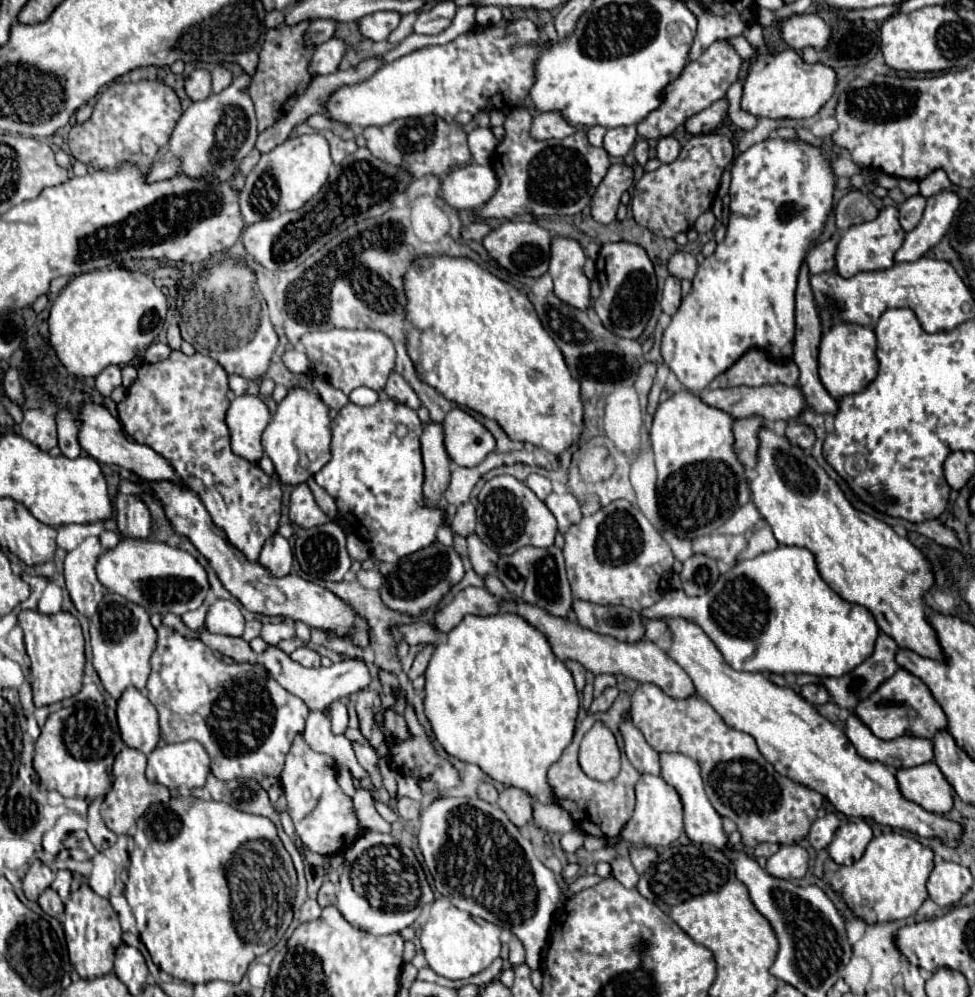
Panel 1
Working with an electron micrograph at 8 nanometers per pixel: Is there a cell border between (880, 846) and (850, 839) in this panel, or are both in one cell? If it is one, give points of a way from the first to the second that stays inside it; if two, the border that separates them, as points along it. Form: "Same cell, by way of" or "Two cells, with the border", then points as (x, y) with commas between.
Two cells, with the border (830, 858), (839, 865), (854, 865), (855, 861), (859, 861), (863, 856), (867, 845), (870, 844), (871, 839), (874, 837)

